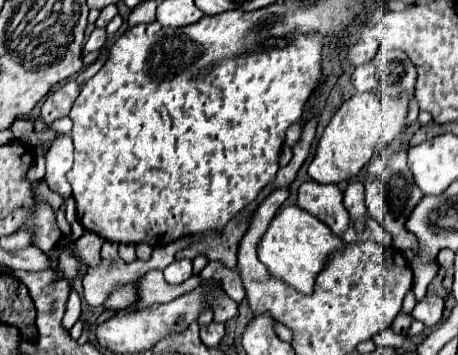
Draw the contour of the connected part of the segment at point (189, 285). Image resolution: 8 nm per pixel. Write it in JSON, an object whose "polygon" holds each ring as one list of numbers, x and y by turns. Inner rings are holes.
{"polygon":[[153,270,153,272,147,272,139,282,137,282,137,298,131,306,133,308,145,308,145,306,153,306,153,304,161,304,161,302,171,302,175,298,179,298,181,294,189,292,195,288,195,284,201,284,201,278,199,276,191,276,189,280,185,280,183,284,179,286,171,286,171,284,165,284,165,278,163,278,163,272,159,270]]}

